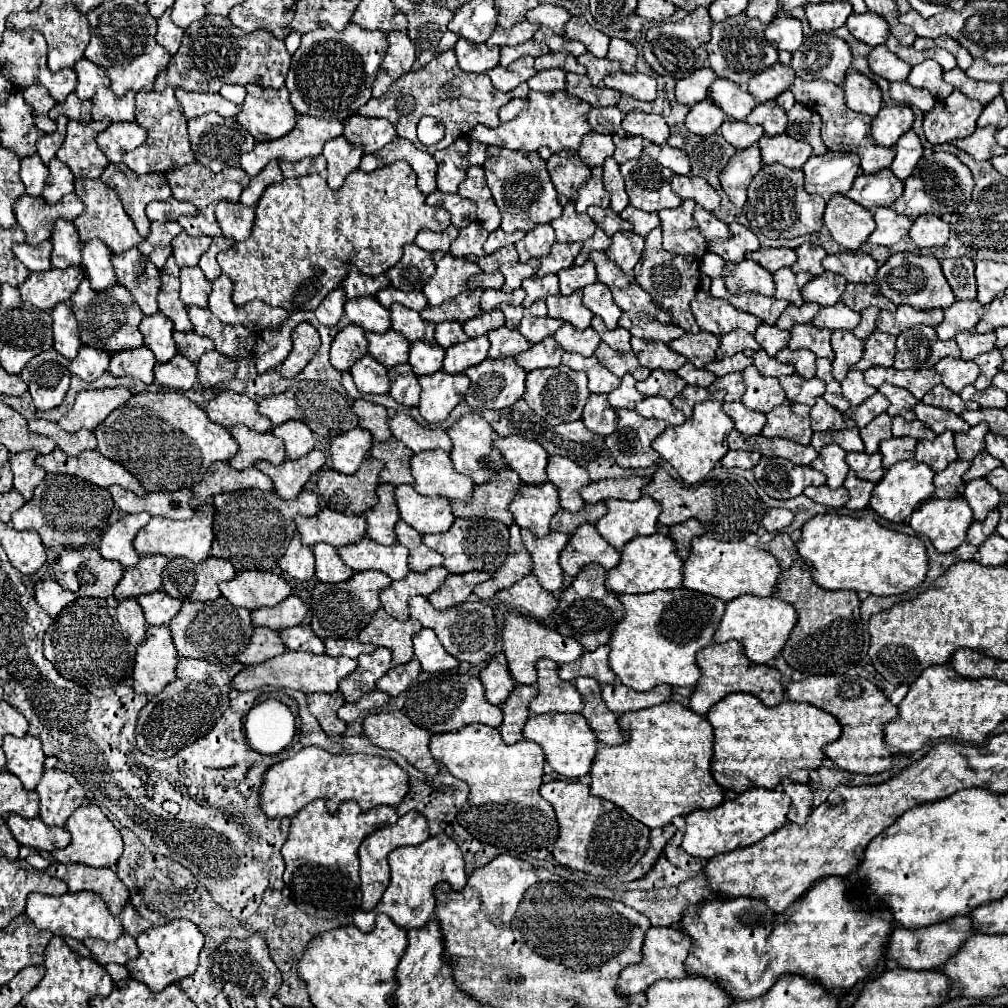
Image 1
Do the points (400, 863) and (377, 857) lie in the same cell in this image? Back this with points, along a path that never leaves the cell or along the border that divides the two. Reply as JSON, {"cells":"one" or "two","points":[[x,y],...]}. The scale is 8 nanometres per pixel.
{"cells":"two","points":[[360,911],[370,912],[381,901],[390,882],[389,854],[401,846],[423,844],[430,837]]}

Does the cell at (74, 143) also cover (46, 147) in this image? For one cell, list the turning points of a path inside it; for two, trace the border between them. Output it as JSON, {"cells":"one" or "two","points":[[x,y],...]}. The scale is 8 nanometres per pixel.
{"cells":"two","points":[[56,157],[57,150],[61,148],[64,139],[66,138],[67,124],[69,123],[69,120]]}

